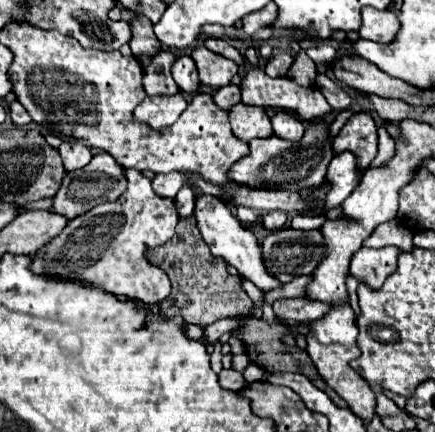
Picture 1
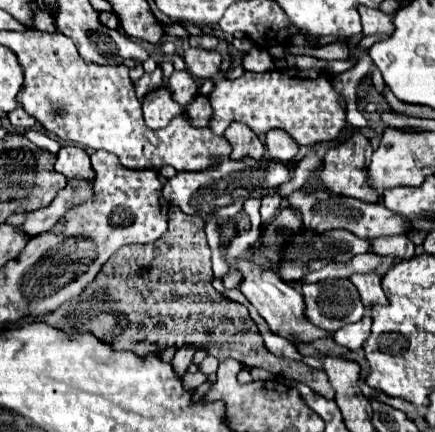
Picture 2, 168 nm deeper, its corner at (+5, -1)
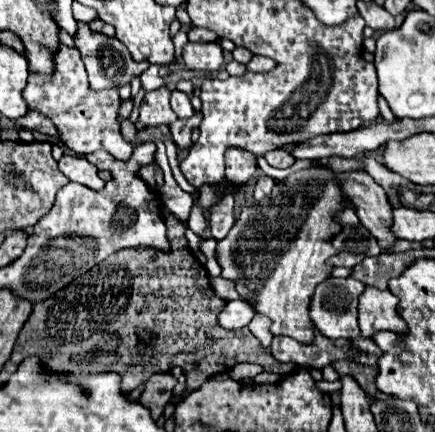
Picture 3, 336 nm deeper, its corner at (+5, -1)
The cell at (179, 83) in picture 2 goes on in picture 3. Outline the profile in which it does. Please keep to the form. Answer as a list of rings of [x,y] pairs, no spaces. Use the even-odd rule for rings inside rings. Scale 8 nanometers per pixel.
[[[172,91],[170,105],[172,105],[174,113],[176,113],[180,119],[188,119],[188,117],[194,115],[194,109],[192,109],[192,105],[190,105],[188,95],[184,95],[182,91]]]

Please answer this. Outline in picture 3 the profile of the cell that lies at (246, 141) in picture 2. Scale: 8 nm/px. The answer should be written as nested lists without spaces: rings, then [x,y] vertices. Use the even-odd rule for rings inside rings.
[[[228,149],[226,153],[226,179],[244,187],[256,173],[256,157],[244,149]]]

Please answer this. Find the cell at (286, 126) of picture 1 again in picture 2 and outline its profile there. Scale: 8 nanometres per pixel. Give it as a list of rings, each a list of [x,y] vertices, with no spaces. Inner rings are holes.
[[[270,129],[266,133],[266,153],[278,161],[292,161],[298,153],[296,141],[284,129]]]

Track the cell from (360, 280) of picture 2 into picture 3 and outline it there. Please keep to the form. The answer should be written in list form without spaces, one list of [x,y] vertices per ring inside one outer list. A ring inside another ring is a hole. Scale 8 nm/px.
[[[366,287],[358,301],[358,323],[362,337],[374,337],[378,331],[392,331],[398,335],[408,333],[408,325],[396,311],[398,297],[388,289],[380,291],[376,287]]]

